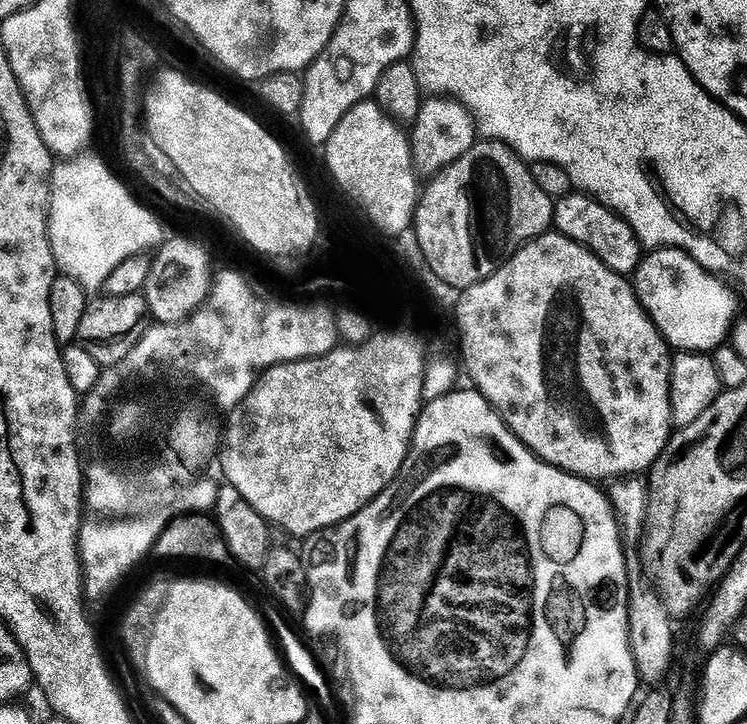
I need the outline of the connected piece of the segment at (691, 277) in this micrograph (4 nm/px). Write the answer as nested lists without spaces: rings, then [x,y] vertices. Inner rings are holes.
[[[678,248],[649,251],[634,273],[636,296],[664,339],[673,349],[701,354],[715,353],[730,336],[728,316],[724,313],[723,282],[719,275],[709,272]]]

